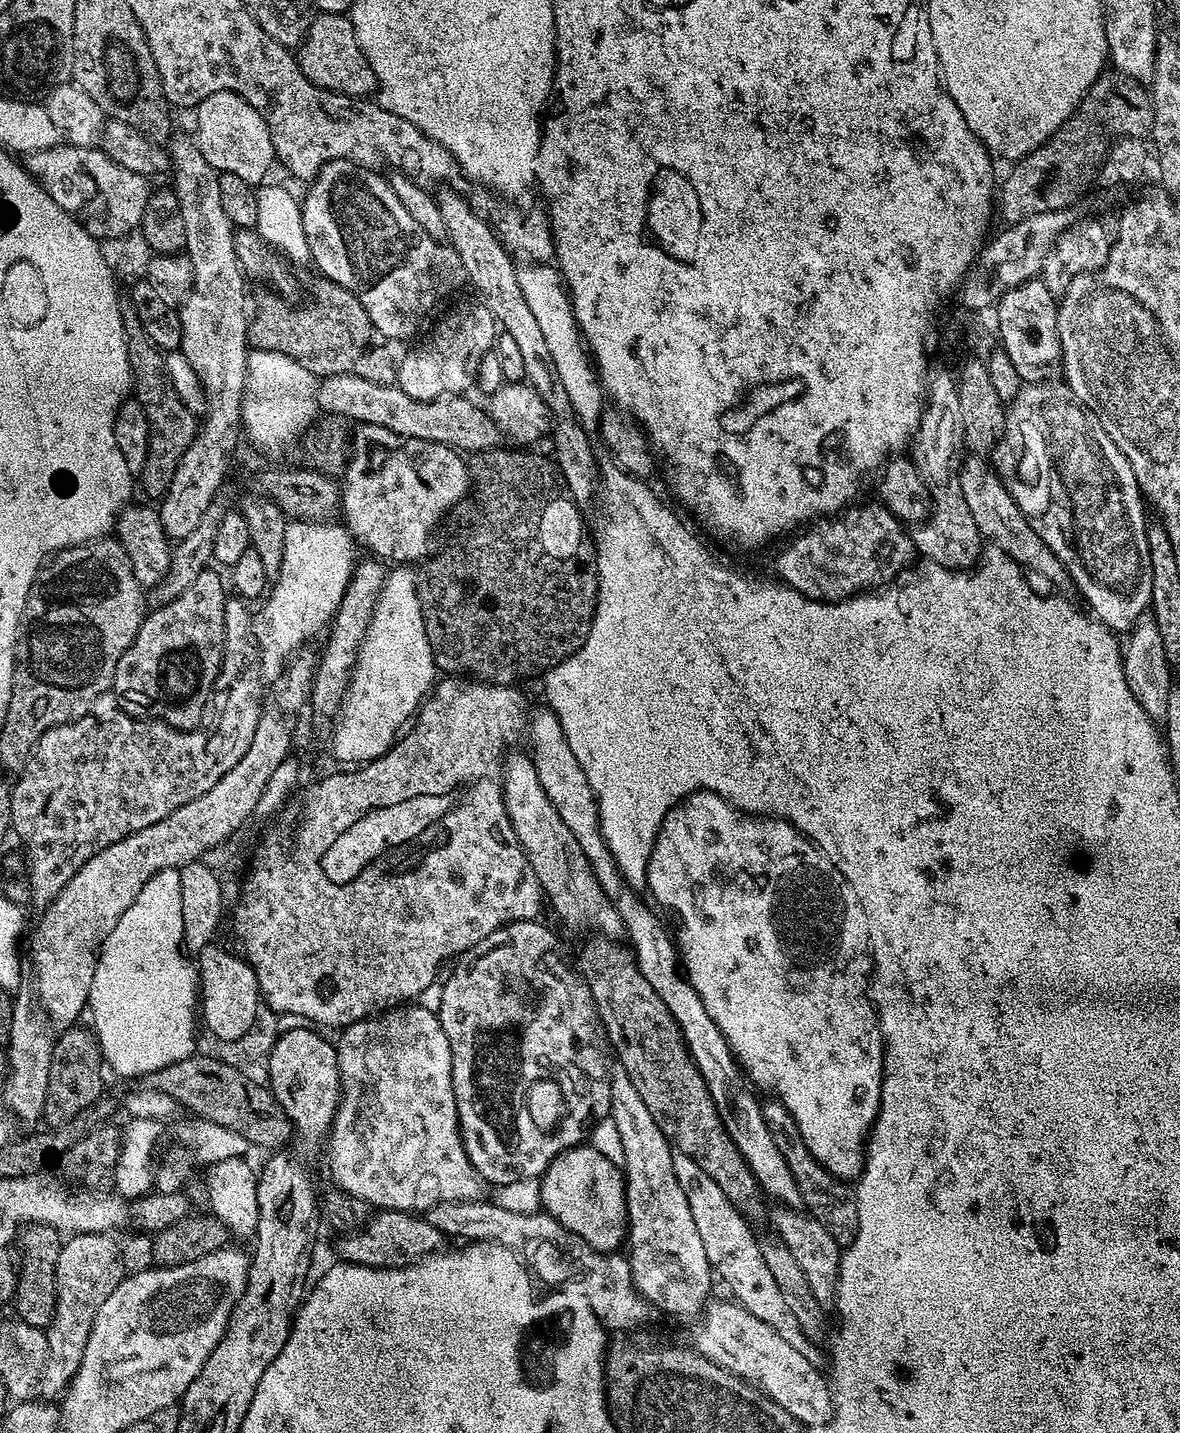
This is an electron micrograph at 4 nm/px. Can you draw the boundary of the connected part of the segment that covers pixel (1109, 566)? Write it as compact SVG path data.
M1064 382L1023 385L1007 409L999 448L1000 478L1012 495L1012 501L1022 510L1026 522L1030 522L1046 546L1050 546L1064 563L1071 583L1080 587L1088 602L1091 615L1113 632L1127 633L1149 611L1152 571L1148 549L1149 521L1144 520L1146 500L1126 454L1118 450L1114 438L1110 438L1095 412L1078 400Z

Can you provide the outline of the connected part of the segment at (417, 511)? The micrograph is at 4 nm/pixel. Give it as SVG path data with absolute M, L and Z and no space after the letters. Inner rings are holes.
M360 424L359 427L351 433L352 446L348 458L348 467L342 473L342 487L340 490L340 506L342 516L345 516L346 527L352 534L352 539L357 545L365 544L369 548L373 557L379 558L381 561L396 560L397 565L408 566L415 562L420 562L429 555L428 547L432 544L432 531L440 524L440 519L459 502L460 499L467 497L470 492L470 477L468 475L468 466L465 457L461 455L455 448L449 448L446 444L435 444L429 440L422 438L414 438L407 440L402 434L394 434L394 430L390 430L386 426L374 426L373 424Z

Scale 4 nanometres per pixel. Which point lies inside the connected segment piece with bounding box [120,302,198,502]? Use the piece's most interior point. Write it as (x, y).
(173, 426)

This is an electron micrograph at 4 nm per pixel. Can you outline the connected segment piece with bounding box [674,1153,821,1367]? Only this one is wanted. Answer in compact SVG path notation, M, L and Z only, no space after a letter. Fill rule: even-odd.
M675 1155L674 1174L682 1192L686 1194L687 1202L690 1203L690 1212L695 1226L698 1227L698 1234L701 1235L707 1260L711 1262L717 1277L721 1277L733 1293L730 1293L733 1299L743 1305L748 1313L754 1314L759 1321L765 1322L776 1334L781 1335L798 1354L806 1357L811 1365L819 1367L820 1348L816 1345L819 1343L813 1342L798 1325L798 1318L795 1317L789 1300L783 1297L770 1266L766 1265L761 1241L756 1238L751 1221L730 1202L718 1182L688 1155Z

